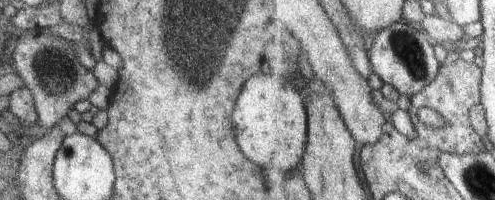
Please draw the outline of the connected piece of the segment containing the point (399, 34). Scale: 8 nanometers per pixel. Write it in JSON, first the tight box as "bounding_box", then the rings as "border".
{"bounding_box":[369,19,441,99],"border":[[[404,19],[377,34],[369,55],[373,69],[382,81],[393,86],[400,95],[406,95],[410,99],[424,92],[437,80],[436,76],[441,72],[436,48],[430,42],[430,35],[418,24]]]}

